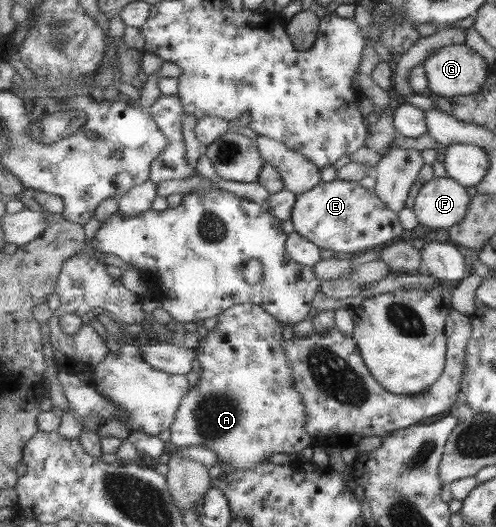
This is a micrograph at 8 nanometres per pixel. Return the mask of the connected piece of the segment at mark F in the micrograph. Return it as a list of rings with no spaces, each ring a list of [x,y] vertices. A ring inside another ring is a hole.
[[[449,176],[435,177],[424,184],[413,209],[421,225],[448,230],[465,220],[471,203],[465,185]]]

